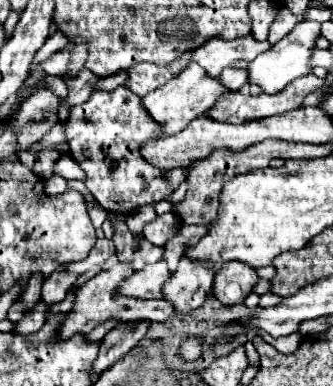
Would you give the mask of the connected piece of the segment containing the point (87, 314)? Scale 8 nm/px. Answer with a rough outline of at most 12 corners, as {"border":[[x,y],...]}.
{"border":[[127,263],[75,291],[57,339],[89,333],[109,317],[167,321],[169,303],[119,295],[133,273]]}

